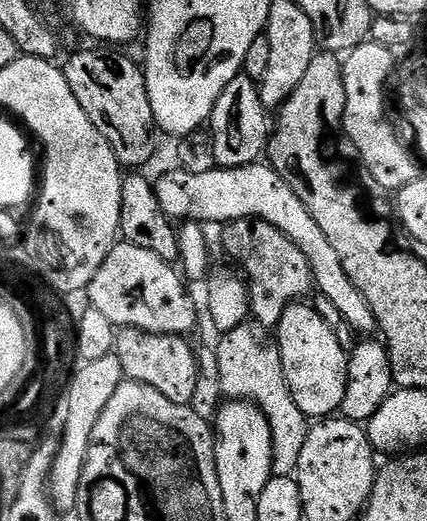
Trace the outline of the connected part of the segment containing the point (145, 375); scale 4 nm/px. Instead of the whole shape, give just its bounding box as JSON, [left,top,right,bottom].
[113,329,198,405]

